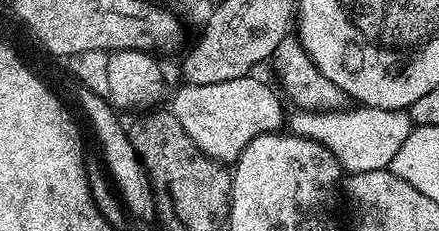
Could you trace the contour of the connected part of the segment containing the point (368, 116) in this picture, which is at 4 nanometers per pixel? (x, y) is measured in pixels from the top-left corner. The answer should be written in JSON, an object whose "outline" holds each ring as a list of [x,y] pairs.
{"outline":[[[359,106],[352,109],[321,110],[323,117],[344,117],[344,129],[332,129],[332,146],[341,168],[349,174],[387,170],[396,160],[402,145],[412,133],[414,121],[403,110],[389,110]]]}

